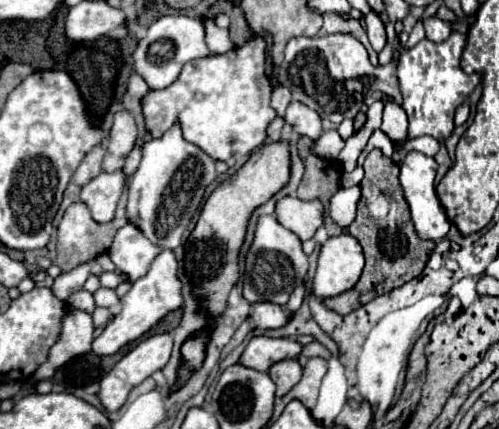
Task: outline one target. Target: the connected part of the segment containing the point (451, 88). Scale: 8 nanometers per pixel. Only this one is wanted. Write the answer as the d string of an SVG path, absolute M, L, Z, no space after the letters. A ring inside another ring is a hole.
M451 33L447 41L433 43L429 39L419 41L415 47L405 49L397 61L397 77L399 77L399 91L403 93L401 107L409 117L409 131L407 137L421 137L431 135L437 141L445 141L451 137L455 125L453 115L455 109L465 101L467 95L481 82L479 73L463 73L459 67L461 53L465 49L465 35Z

